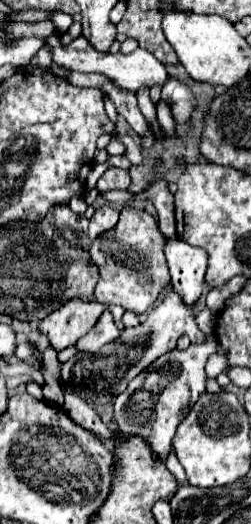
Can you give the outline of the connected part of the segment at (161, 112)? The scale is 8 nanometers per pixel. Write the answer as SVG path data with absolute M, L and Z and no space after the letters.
M160 101L160 103L158 103L158 107L156 107L156 111L158 111L158 121L160 121L162 129L164 129L166 133L172 133L174 125L172 125L172 115L170 115L168 105L166 105L164 101Z

